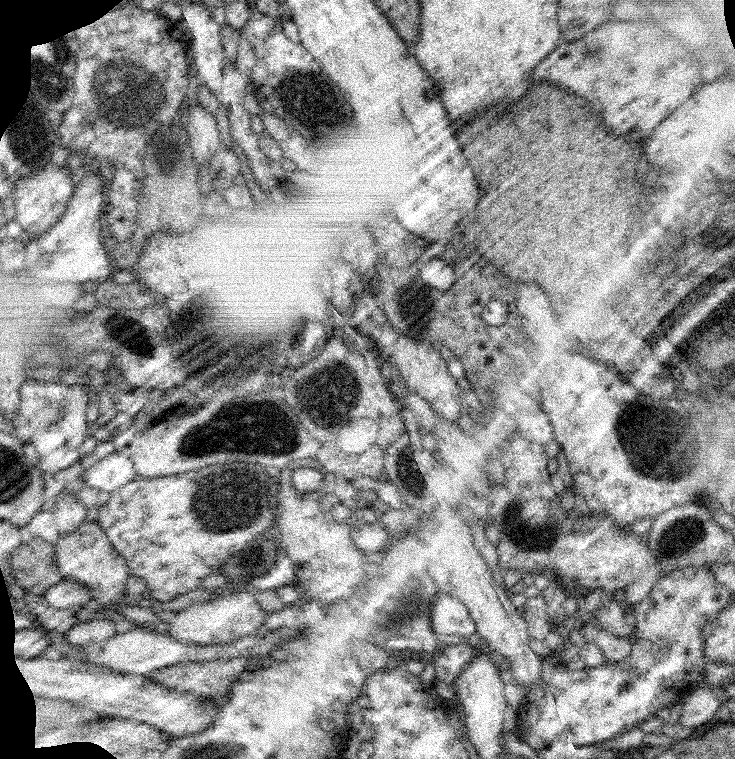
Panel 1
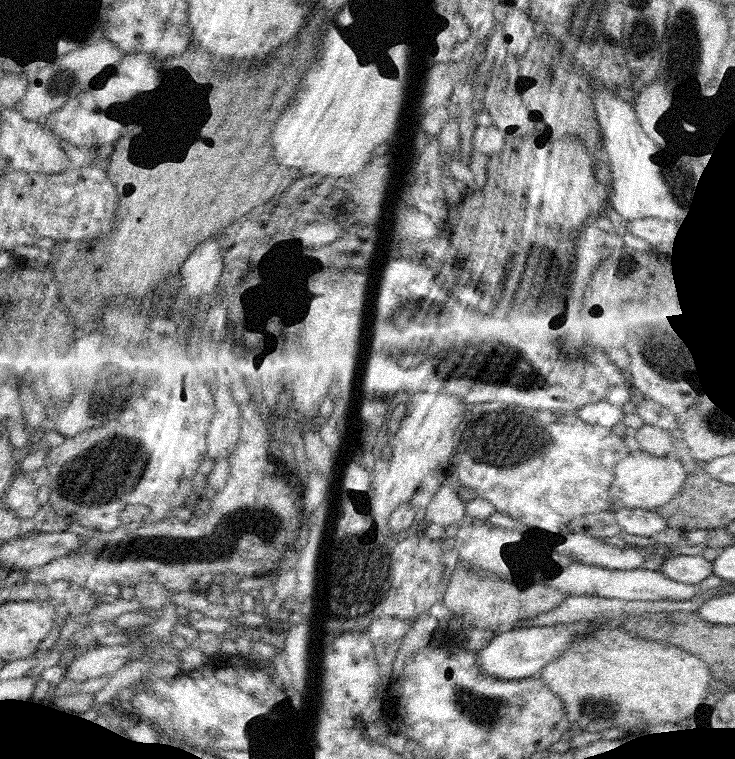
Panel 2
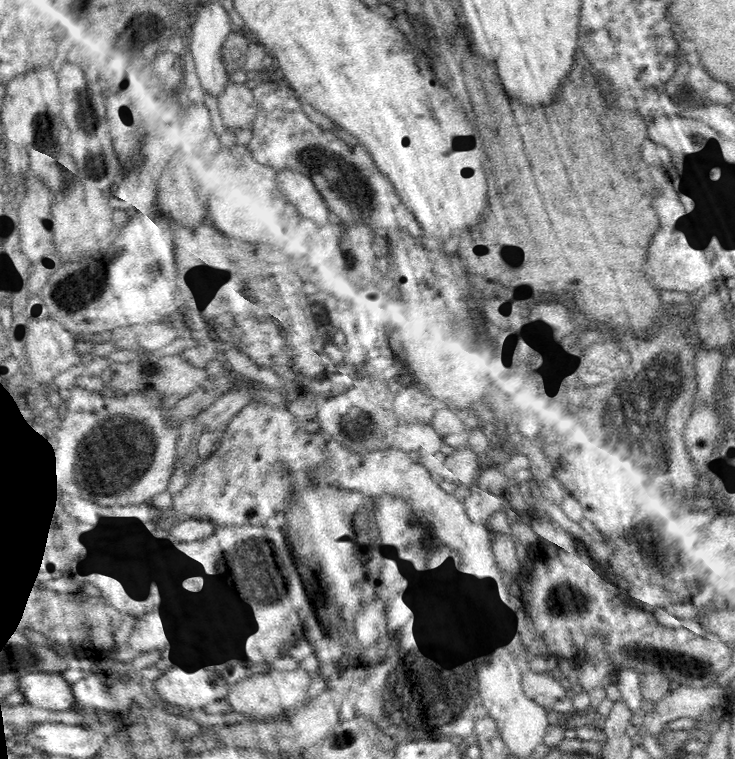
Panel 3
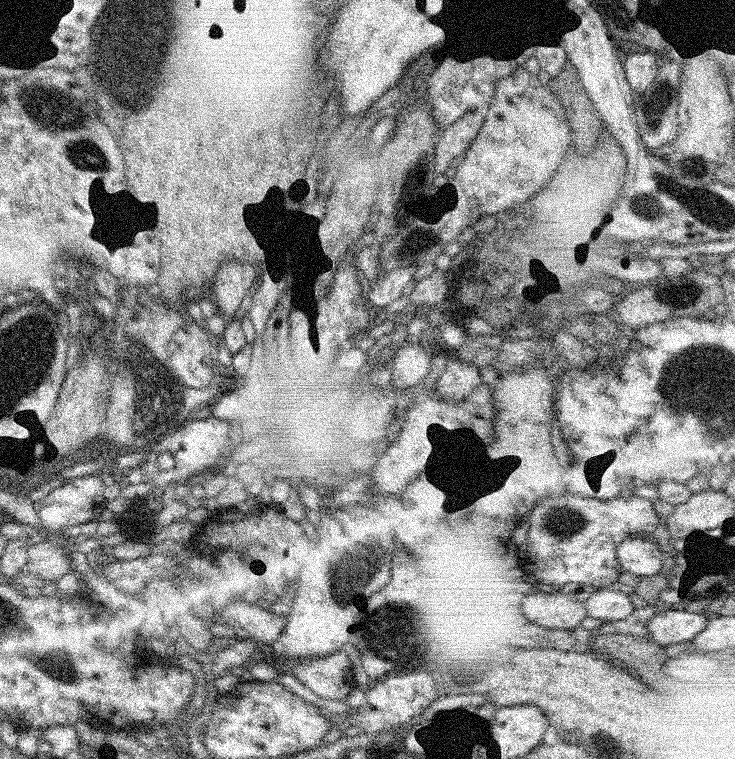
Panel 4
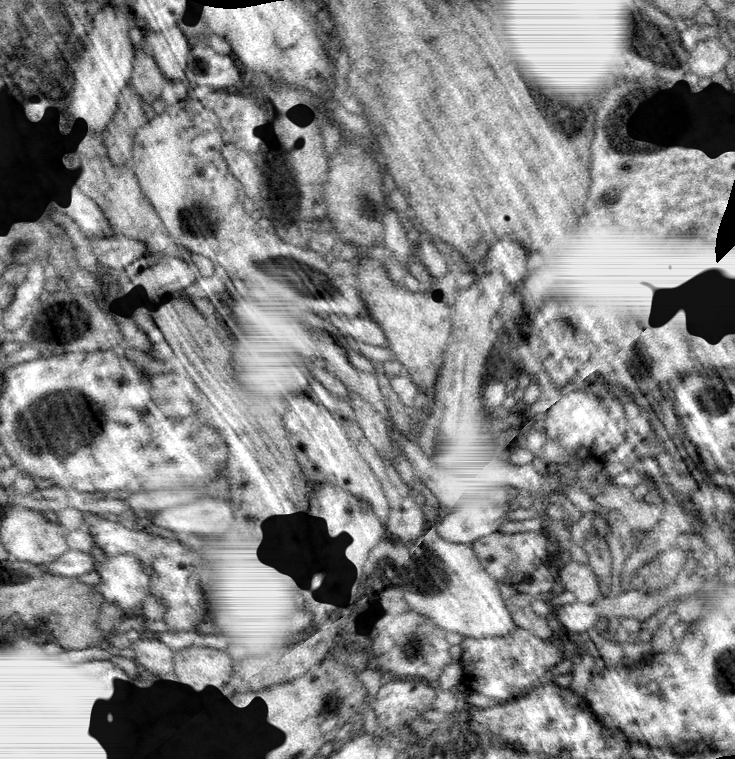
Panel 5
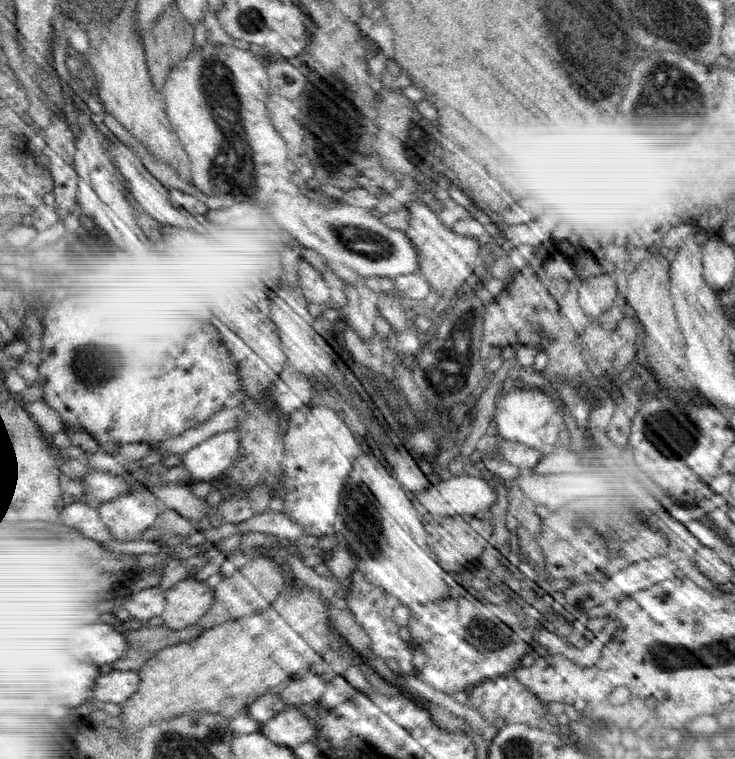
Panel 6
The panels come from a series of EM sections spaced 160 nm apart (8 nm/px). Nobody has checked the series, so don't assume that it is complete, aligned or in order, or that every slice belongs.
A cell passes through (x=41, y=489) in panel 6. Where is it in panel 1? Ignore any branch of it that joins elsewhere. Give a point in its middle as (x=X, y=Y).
(x=84, y=557)

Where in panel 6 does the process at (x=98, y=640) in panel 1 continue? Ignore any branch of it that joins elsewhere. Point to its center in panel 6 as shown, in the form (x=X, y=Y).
(x=144, y=606)

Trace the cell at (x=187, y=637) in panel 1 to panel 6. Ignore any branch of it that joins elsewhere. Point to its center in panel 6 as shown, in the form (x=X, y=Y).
(x=186, y=604)

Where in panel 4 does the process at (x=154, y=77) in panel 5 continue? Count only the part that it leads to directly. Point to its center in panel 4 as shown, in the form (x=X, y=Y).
(x=551, y=53)

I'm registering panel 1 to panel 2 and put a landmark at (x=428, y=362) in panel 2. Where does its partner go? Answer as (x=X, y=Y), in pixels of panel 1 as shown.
(x=303, y=421)

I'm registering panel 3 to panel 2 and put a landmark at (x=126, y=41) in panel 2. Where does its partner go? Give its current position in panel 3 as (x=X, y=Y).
(x=640, y=110)

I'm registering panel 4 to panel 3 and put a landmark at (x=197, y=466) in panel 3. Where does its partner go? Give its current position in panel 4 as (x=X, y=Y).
(x=631, y=431)

